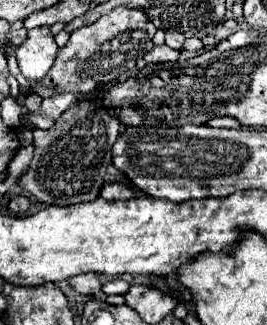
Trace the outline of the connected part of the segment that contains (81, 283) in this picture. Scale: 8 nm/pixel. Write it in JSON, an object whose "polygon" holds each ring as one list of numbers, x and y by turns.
{"polygon":[[79,274,67,280,71,288,75,288,81,294,97,294,101,292,101,282,97,278,97,274]]}

